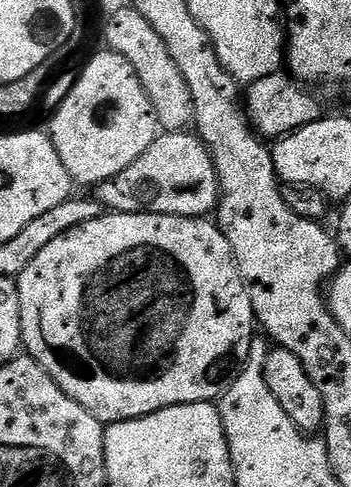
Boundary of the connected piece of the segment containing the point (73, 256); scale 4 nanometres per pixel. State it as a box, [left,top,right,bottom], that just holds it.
[16,212,257,426]

